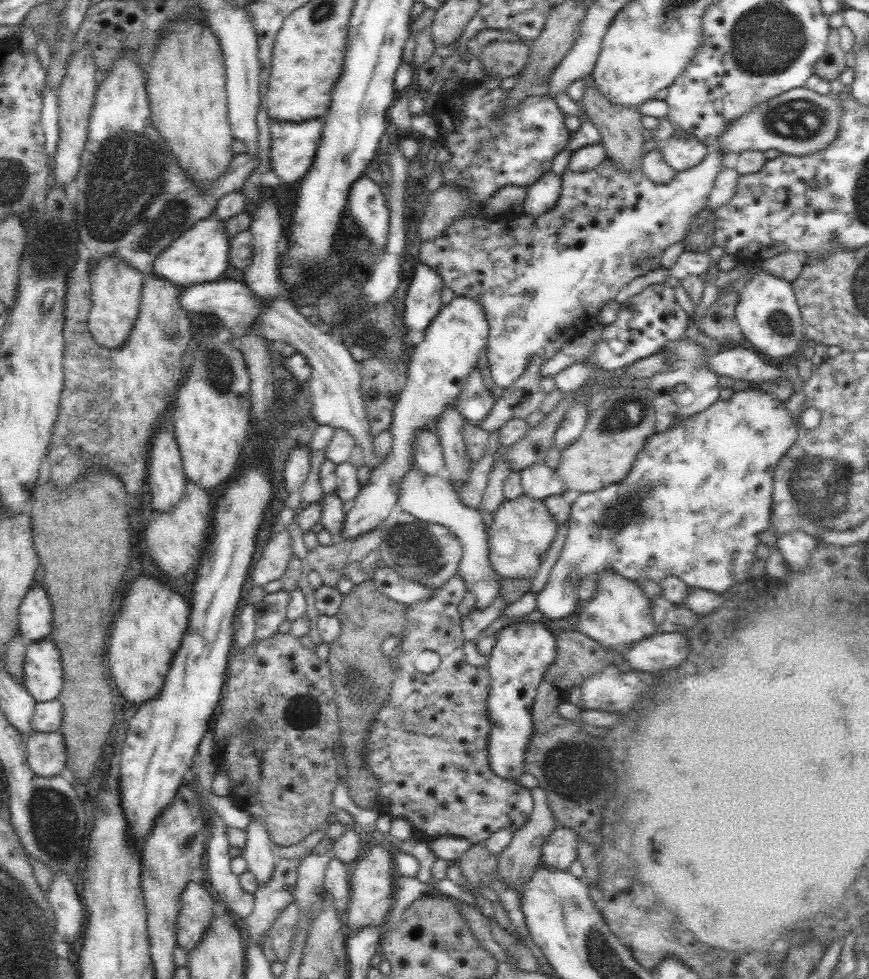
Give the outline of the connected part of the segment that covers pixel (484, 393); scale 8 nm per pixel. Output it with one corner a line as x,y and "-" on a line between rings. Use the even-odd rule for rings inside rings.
476,367
468,376
455,407
462,414
466,423
481,426
495,404
492,392
484,382
483,374

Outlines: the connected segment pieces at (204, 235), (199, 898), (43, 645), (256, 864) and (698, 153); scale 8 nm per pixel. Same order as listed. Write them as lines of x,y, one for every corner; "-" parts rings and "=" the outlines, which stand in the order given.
215,215
200,219
183,232
180,237
156,257
152,271
154,275
162,275
166,280
181,287
189,287
197,283
212,282
230,275
229,262
230,241
226,233
227,223
=
193,878
180,894
180,912
176,929
177,944
189,954
200,943
214,913
224,910
206,891
198,879
=
44,637
26,647
24,680
26,689
37,701
58,698
64,684
59,648
54,639
=
252,818
246,831
247,842
242,858
247,863
247,870
256,877
260,888
272,879
274,866
278,862
278,858
272,854
275,844
259,819
=
676,128
671,138
662,141
661,151
675,171
684,171
700,164
711,147
692,134

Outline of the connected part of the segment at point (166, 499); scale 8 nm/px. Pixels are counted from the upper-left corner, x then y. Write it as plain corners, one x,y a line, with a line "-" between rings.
162,425
157,429
149,454
149,464
147,467
146,484
149,486
150,510
152,512
166,513
178,506
178,502
184,495
186,488
186,474
183,468
181,452
176,443
174,432
168,431

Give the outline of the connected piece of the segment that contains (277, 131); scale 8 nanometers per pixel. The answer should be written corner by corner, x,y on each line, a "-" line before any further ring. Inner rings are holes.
322,118
308,119
302,122
273,121
270,127
271,135
271,162
275,174
279,176
281,184
292,184
300,180
312,167
318,143
322,135

